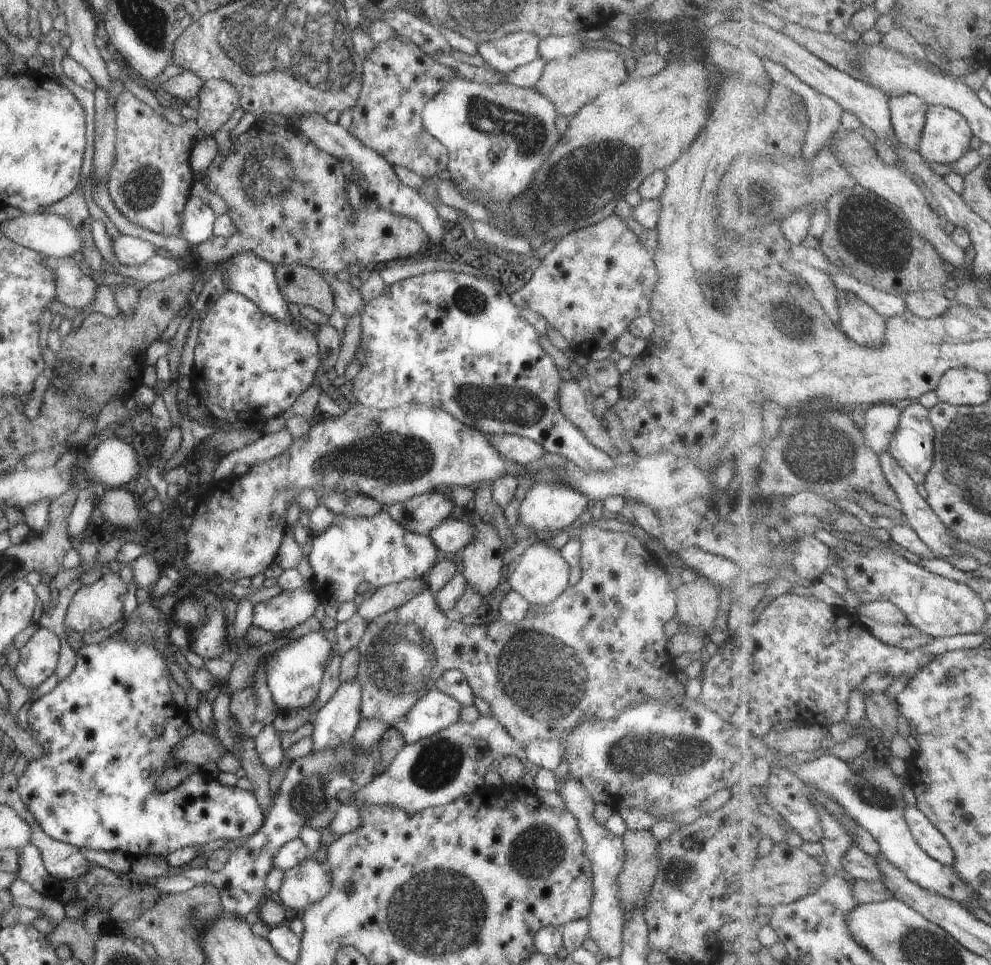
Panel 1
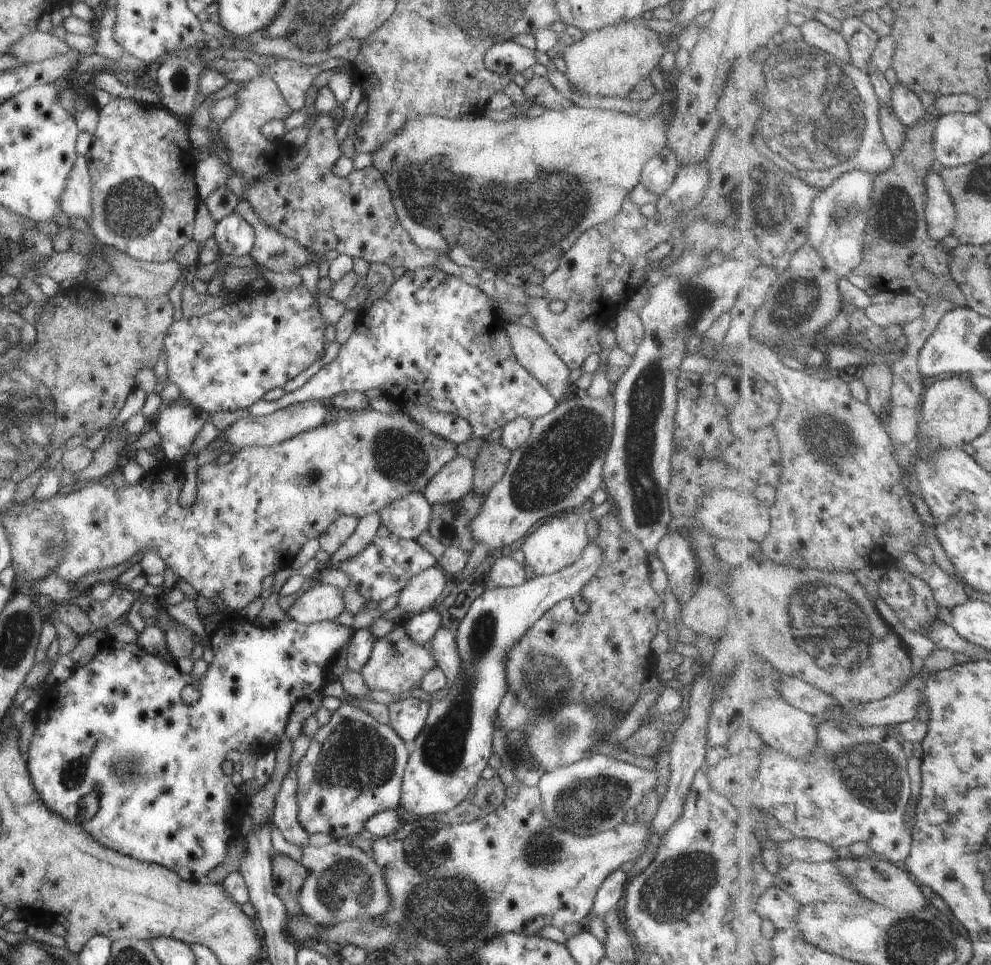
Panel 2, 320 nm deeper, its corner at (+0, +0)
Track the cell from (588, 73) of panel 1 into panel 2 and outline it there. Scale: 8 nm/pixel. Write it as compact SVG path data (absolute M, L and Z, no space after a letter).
M640 20L623 21L602 26L594 31L586 31L583 37L564 48L562 58L568 82L589 96L627 96L653 68L666 52L656 31L650 30Z

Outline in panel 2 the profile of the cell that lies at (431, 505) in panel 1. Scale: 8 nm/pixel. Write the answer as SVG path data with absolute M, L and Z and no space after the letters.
M455 455L427 482L421 493L430 505L459 500L472 488L472 459Z

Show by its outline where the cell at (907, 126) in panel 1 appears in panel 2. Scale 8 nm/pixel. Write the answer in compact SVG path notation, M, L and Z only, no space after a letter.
M898 82L892 88L892 111L906 127L910 127L926 119L928 110L923 108L917 94Z

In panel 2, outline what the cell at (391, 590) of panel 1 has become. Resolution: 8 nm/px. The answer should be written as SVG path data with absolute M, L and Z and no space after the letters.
M435 564L410 578L398 592L397 605L405 612L405 617L431 608L441 598L450 578Z

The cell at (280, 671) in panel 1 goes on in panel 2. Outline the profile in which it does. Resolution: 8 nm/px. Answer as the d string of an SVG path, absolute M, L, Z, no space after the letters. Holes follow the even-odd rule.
M234 615L219 622L215 630L207 636L214 655L207 670L199 675L199 678L195 678L191 673L179 671L173 659L165 660L163 657L152 655L135 643L122 643L113 640L111 646L100 648L87 664L73 668L69 678L51 688L36 707L35 728L25 762L39 798L51 812L55 811L61 818L68 821L77 821L84 831L87 831L93 839L108 849L143 862L155 863L168 868L179 878L190 883L205 880L207 872L223 862L233 828L245 814L246 797L240 791L239 786L233 785L230 777L223 775L221 762L226 759L227 752L235 747L250 749L253 746L253 750L259 750L259 754L263 754L263 744L265 744L265 750L269 746L273 748L272 743L283 736L293 704L300 700L307 700L307 696L313 692L321 694L327 684L326 673L329 661L337 655L341 646L348 642L352 631L351 628L335 624L333 621L321 621L306 625L298 623L289 616L286 616L275 626L256 627L249 620L240 620ZM186 684L193 684L199 692L197 702L191 706L183 704L179 697L179 691ZM93 790L99 796L96 813L88 820L78 820L79 806L77 804L85 794L89 794Z

